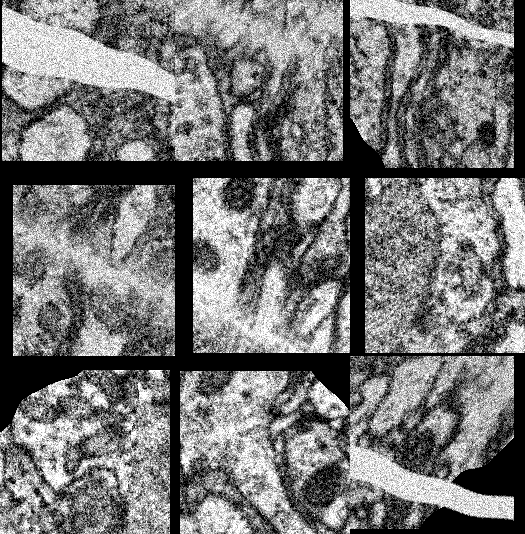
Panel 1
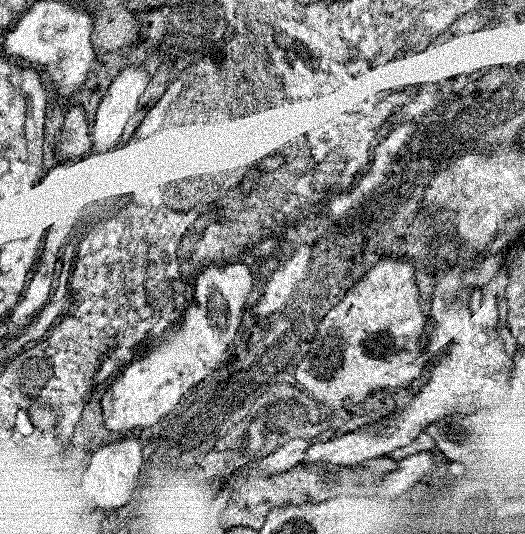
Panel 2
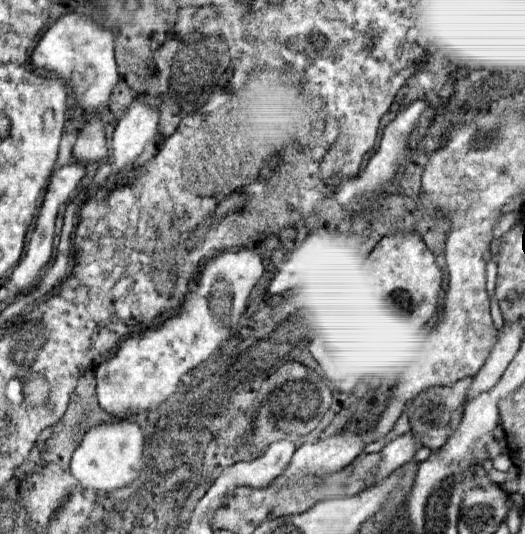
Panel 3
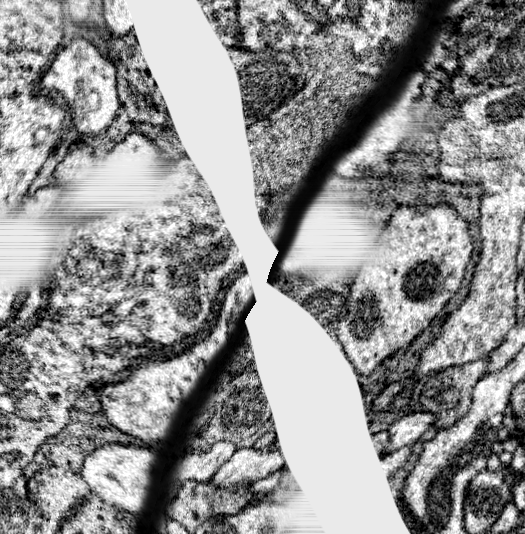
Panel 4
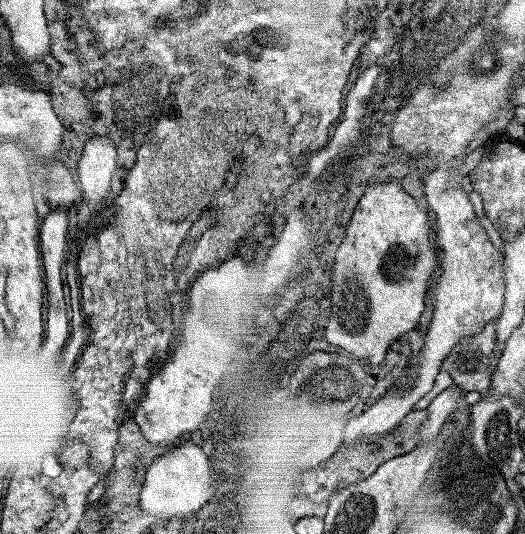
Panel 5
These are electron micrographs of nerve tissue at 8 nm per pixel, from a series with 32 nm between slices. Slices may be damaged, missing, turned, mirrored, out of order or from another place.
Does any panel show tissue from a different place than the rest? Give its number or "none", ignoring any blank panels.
none

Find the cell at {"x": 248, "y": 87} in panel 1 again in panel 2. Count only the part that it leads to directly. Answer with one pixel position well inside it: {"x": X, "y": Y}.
{"x": 76, "y": 140}

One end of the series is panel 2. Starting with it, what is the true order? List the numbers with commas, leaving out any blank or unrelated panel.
2, 5, 3, 4, 1

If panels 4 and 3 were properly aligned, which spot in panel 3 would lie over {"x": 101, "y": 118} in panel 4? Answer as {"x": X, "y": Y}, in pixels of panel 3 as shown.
{"x": 102, "y": 94}

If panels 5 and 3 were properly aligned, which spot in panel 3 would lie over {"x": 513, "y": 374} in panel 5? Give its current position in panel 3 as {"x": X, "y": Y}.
{"x": 469, "y": 440}

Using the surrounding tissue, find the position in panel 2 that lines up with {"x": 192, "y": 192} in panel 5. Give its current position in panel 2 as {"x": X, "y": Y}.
{"x": 205, "y": 185}

